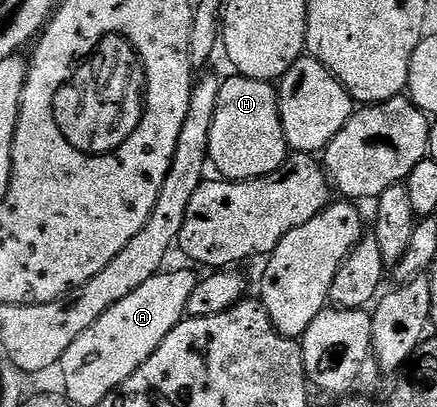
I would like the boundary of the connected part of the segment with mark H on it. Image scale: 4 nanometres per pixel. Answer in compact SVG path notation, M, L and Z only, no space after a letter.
M230 74L220 86L220 98L216 98L216 114L212 118L212 134L210 135L210 159L219 177L223 180L255 180L261 176L272 174L284 166L288 155L288 145L282 115L278 109L278 89L269 80L253 80L247 76Z

